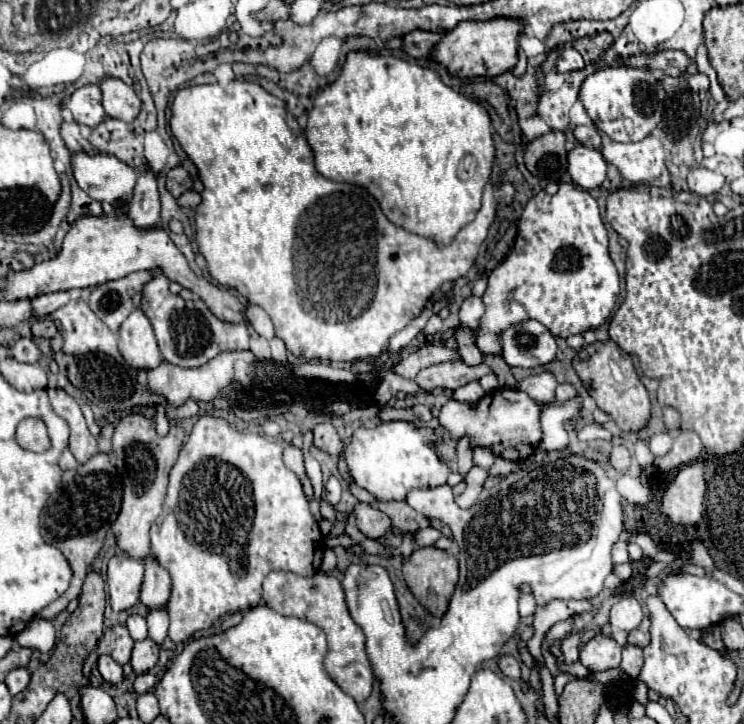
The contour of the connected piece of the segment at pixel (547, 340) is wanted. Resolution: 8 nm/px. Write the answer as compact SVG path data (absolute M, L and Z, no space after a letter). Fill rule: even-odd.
M529 319L527 323L517 323L517 325L507 327L507 331L503 331L503 335L501 335L501 347L503 347L501 357L507 361L507 365L511 365L511 367L529 367L529 369L553 361L555 353L557 353L555 337L547 331L547 327L543 327L535 319Z

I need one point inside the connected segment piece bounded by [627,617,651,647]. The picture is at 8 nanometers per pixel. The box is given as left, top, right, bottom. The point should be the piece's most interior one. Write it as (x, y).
(640, 636)

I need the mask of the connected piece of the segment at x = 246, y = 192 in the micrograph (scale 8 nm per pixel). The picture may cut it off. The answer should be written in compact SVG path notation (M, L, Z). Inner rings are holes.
M231 81L229 85L221 87L219 83L215 85L195 85L195 87L185 87L179 89L173 105L171 105L171 131L175 135L175 139L181 143L183 151L187 153L187 157L197 165L199 169L199 177L201 183L205 185L201 197L201 205L195 209L197 217L195 217L195 225L197 225L197 243L199 243L199 251L203 253L203 257L207 259L209 265L209 275L213 279L217 279L223 287L231 287L237 289L251 305L259 305L265 309L265 313L271 317L273 325L275 325L275 335L281 337L287 345L287 349L297 355L297 357L305 357L305 359L321 359L321 361L359 361L365 357L379 357L389 343L389 337L395 335L397 331L401 331L413 317L417 317L425 305L425 301L437 291L437 287L441 287L447 281L457 281L461 275L465 275L479 253L479 247L483 243L483 239L487 237L487 231L495 219L497 213L497 203L503 201L511 201L513 199L513 185L505 183L501 187L493 187L487 185L485 193L483 193L483 205L477 213L477 219L473 223L469 223L467 227L463 227L459 231L459 235L451 241L451 245L447 247L435 247L433 241L419 237L415 233L407 233L401 227L395 227L379 209L379 203L375 201L375 197L371 197L363 187L357 185L345 185L345 183L337 183L331 179L325 179L321 173L317 173L315 169L315 161L313 161L313 151L307 143L305 131L299 127L297 119L287 111L285 103L277 97L273 97L271 93L267 93L261 85L251 83L251 81ZM293 243L295 243L295 275L293 275Z

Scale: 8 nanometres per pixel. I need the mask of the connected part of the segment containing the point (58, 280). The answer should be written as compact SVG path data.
M117 209L111 215L101 215L101 217L79 217L71 225L71 231L65 235L63 249L55 259L37 263L29 271L19 271L19 273L11 271L9 277L5 279L3 289L7 301L33 299L55 291L95 287L111 279L121 279L133 271L143 271L143 269L151 271L155 267L161 267L171 281L177 281L181 287L191 289L195 295L199 295L207 303L207 307L225 323L247 323L245 303L241 303L237 295L233 295L229 289L215 287L207 279L197 277L189 269L183 253L175 247L175 243L169 239L169 235L163 229L151 229L151 231L135 229L125 209Z

